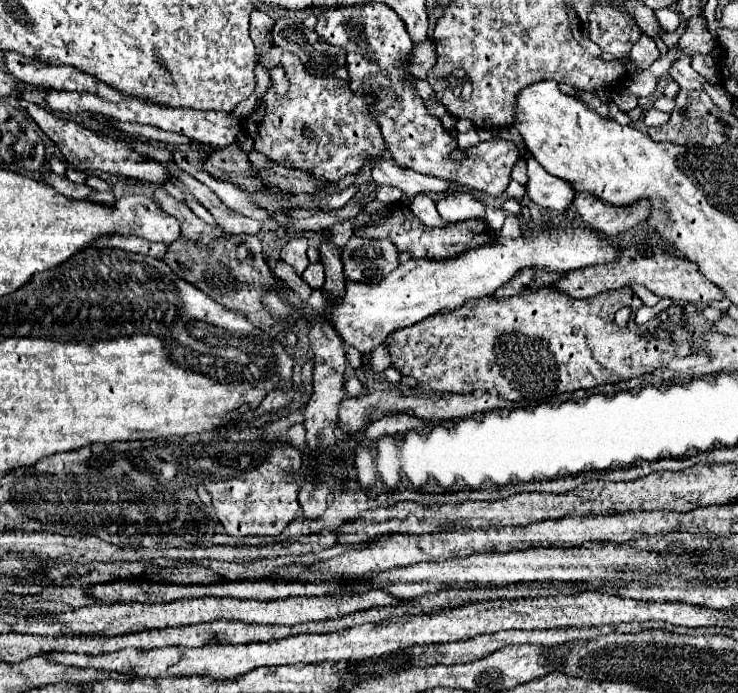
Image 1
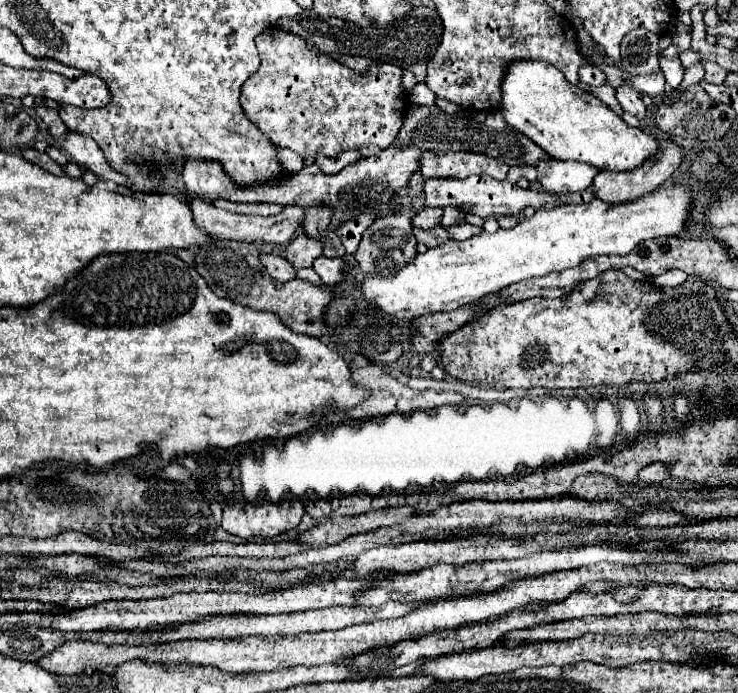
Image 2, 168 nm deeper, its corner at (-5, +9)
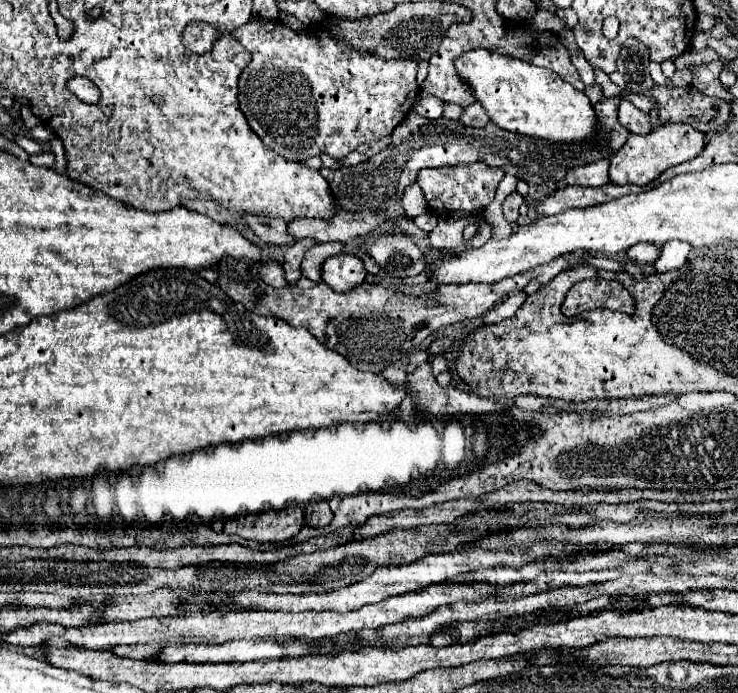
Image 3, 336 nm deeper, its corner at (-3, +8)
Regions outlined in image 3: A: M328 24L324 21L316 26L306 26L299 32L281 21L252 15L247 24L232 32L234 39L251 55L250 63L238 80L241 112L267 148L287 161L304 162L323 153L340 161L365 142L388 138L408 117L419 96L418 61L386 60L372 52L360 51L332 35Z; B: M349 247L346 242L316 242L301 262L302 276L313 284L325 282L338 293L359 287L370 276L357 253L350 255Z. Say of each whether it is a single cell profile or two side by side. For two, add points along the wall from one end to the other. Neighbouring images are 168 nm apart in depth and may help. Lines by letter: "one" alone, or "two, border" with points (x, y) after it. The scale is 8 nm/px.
A: one
B: two, border (348, 250), (329, 256), (321, 264), (322, 281)

